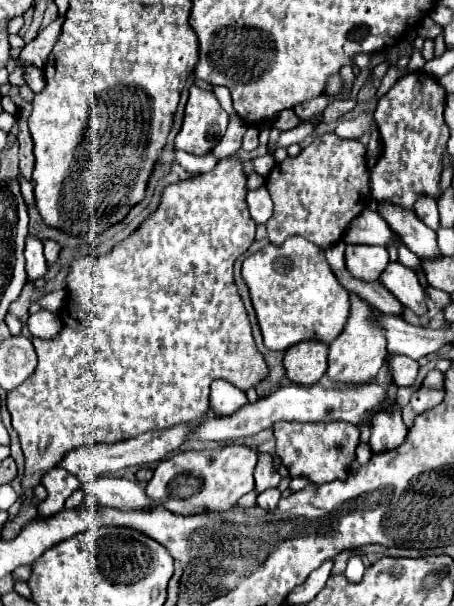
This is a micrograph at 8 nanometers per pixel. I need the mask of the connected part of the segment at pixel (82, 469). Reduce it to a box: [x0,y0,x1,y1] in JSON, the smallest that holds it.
[58,421,200,481]

